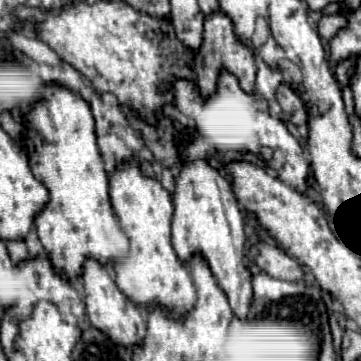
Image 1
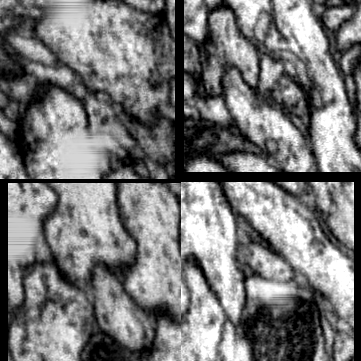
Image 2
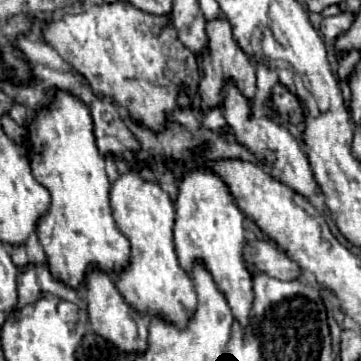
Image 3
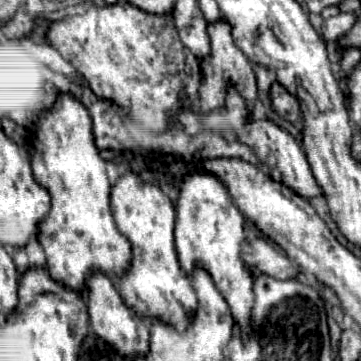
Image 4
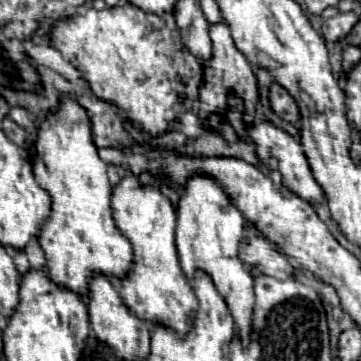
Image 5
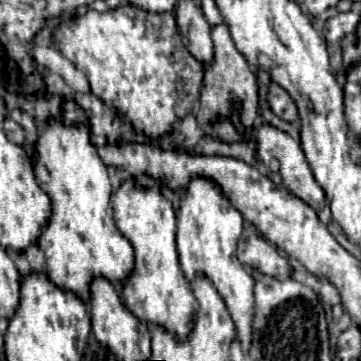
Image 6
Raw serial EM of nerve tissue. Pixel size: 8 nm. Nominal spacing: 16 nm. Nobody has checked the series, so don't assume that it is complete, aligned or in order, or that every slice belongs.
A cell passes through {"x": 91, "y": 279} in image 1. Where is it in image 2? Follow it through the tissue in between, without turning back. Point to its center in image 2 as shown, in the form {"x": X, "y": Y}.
{"x": 116, "y": 315}

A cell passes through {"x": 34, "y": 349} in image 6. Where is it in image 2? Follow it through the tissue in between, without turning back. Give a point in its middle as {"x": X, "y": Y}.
{"x": 46, "y": 338}

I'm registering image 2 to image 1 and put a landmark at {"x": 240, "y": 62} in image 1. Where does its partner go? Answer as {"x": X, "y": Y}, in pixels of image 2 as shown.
{"x": 243, "y": 53}

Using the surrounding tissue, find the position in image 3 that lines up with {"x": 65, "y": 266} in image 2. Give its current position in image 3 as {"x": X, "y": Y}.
{"x": 58, "y": 264}

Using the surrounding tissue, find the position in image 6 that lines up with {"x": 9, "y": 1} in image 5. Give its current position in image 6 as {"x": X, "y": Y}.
{"x": 9, "y": 1}

